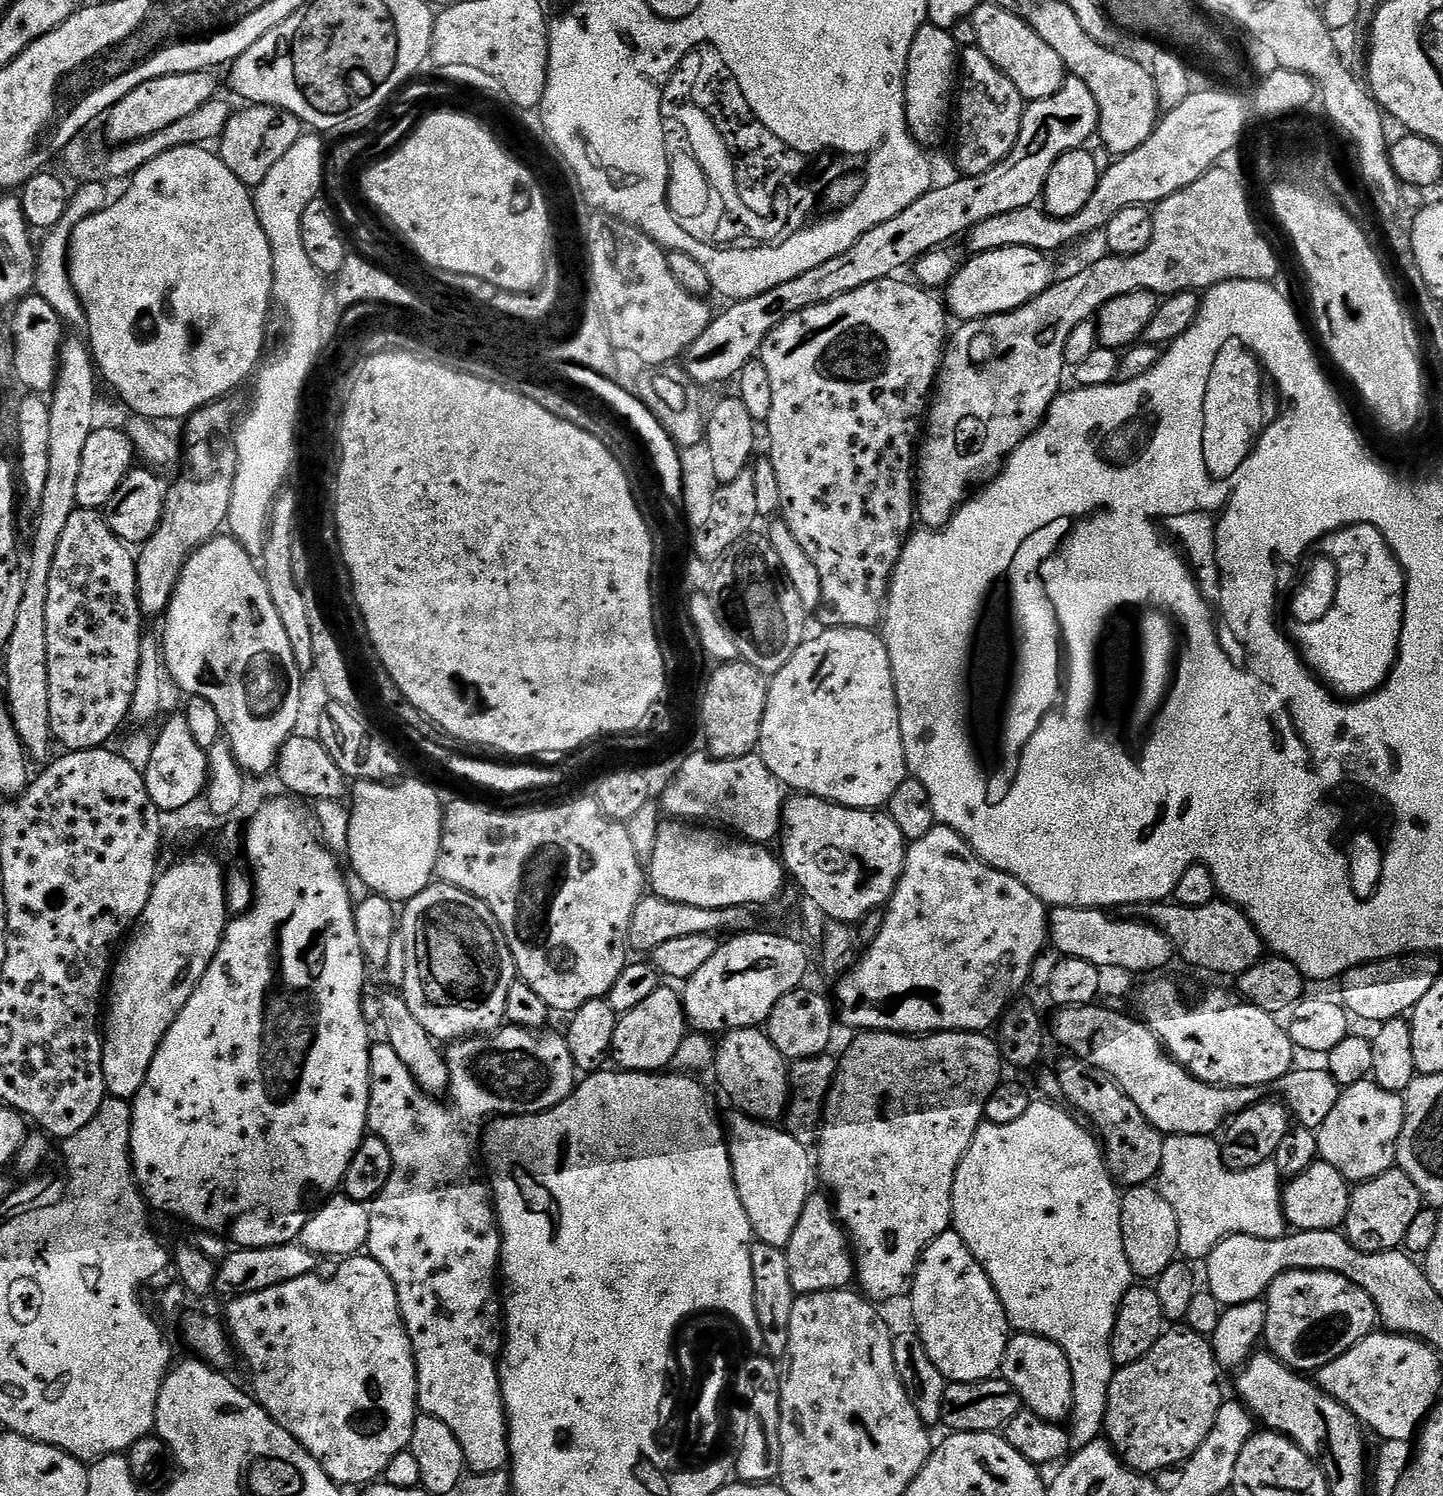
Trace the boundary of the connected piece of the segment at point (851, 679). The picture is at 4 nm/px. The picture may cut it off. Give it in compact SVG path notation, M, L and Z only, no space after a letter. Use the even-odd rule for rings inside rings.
M830 628L820 630L813 640L812 637L805 639L804 644L798 646L794 658L790 658L790 662L786 662L786 666L782 666L782 670L778 670L771 677L768 685L768 701L762 718L758 755L766 762L766 766L770 766L770 774L774 774L774 778L778 778L785 789L793 788L791 790L793 793L817 796L847 808L883 809L887 805L888 799L894 794L894 790L898 790L898 786L902 786L902 782L909 779L910 776L902 738L902 726L900 725L894 670L883 635L870 628Z

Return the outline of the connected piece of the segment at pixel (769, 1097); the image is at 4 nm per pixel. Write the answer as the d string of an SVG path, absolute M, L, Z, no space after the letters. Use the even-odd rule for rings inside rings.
M735 1028L733 1032L725 1032L719 1037L716 1044L716 1062L714 1073L720 1088L732 1099L733 1109L739 1110L743 1115L754 1116L765 1122L776 1122L788 1111L788 1073L789 1061L770 1042L767 1031L760 1028Z

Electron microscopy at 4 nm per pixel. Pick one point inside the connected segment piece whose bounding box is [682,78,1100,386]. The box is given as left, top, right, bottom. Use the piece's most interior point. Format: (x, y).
(1053, 126)

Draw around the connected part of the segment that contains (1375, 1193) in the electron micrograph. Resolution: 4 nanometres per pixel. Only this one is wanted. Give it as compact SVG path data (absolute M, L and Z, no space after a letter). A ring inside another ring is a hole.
M1393 1170L1373 1180L1357 1183L1351 1189L1352 1201L1348 1207L1348 1217L1342 1228L1348 1240L1363 1252L1390 1252L1399 1249L1422 1207L1422 1197L1418 1186L1410 1182L1405 1172Z

